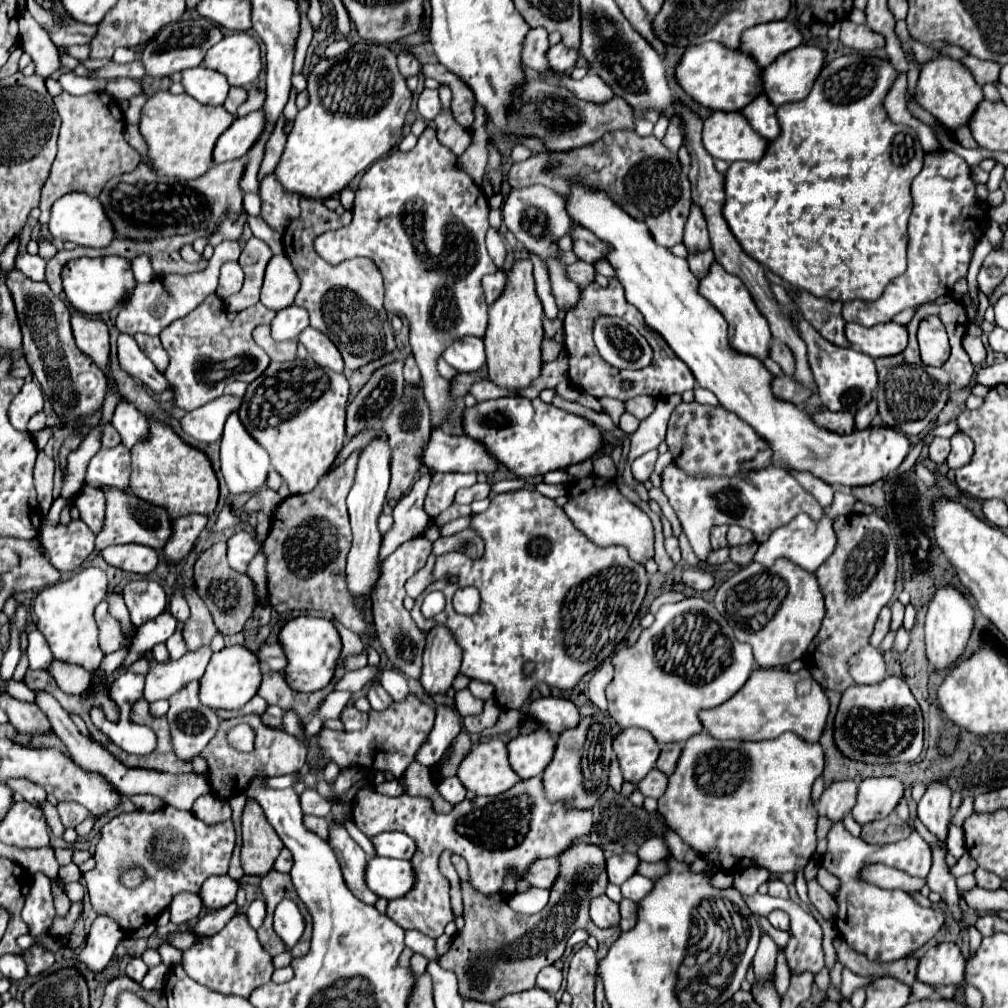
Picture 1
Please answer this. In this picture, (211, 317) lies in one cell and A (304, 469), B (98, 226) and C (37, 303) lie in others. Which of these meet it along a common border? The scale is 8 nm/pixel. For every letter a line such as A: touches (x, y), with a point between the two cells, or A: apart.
A: touches (260, 375)
B: apart
C: apart

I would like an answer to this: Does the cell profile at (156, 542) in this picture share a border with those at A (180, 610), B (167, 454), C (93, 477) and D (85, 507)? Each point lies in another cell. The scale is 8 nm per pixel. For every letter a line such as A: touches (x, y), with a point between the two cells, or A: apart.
A: apart
B: touches (152, 503)
C: touches (115, 487)
D: touches (104, 510)

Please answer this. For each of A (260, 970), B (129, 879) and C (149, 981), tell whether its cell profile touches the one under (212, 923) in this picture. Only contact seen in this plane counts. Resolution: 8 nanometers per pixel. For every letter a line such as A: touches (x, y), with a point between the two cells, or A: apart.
A: touches (221, 929)
B: apart
C: apart

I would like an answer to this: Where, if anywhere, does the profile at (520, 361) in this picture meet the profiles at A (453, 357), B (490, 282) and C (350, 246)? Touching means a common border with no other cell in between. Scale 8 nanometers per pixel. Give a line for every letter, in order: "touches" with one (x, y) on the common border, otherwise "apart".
A: touches (484, 351)
B: touches (502, 290)
C: touches (487, 320)

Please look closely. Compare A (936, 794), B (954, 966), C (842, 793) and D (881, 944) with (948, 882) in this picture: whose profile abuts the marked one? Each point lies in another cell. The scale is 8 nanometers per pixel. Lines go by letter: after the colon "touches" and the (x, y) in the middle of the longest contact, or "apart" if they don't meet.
A: touches (929, 830)
B: apart
C: apart
D: touches (929, 846)

